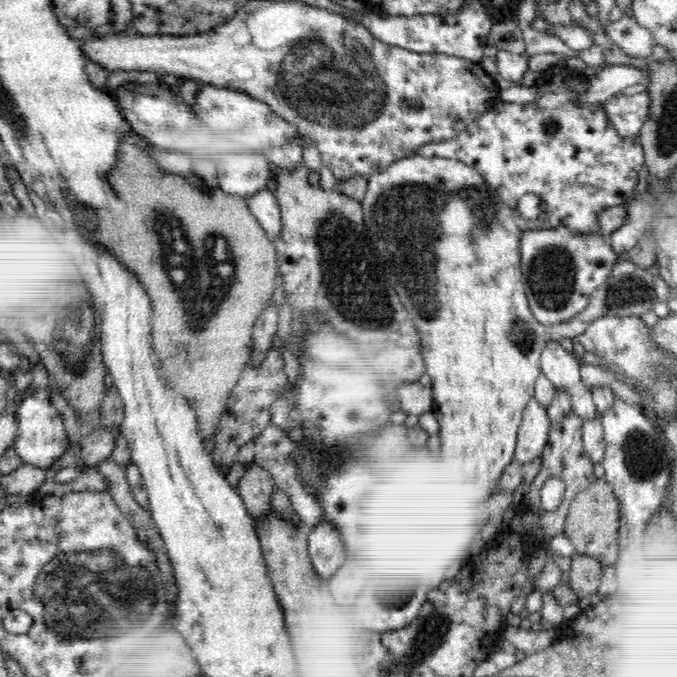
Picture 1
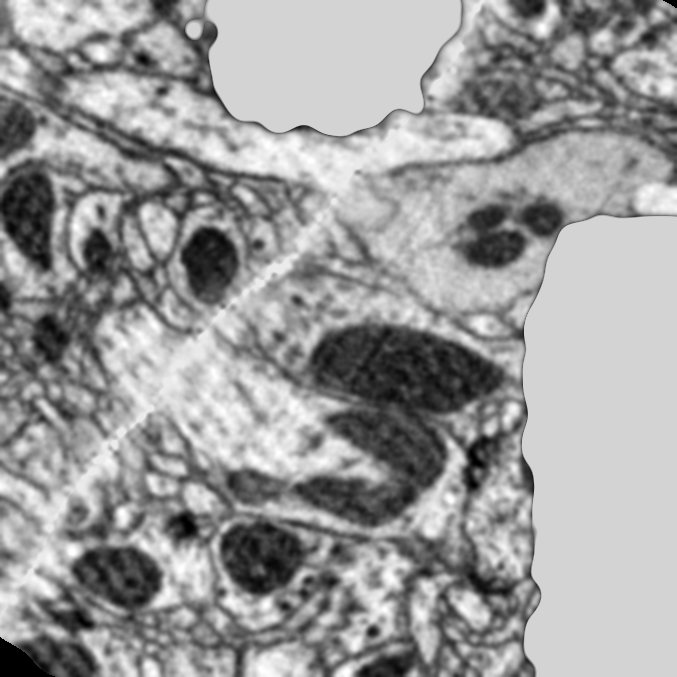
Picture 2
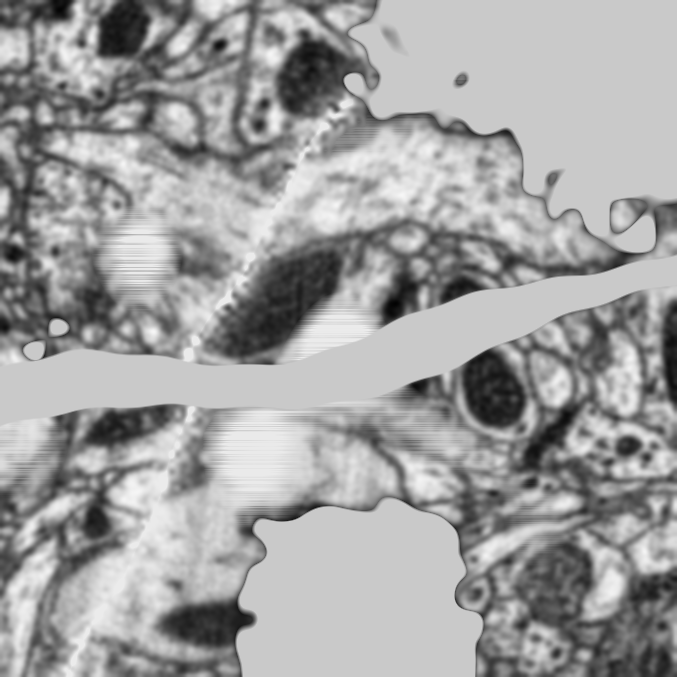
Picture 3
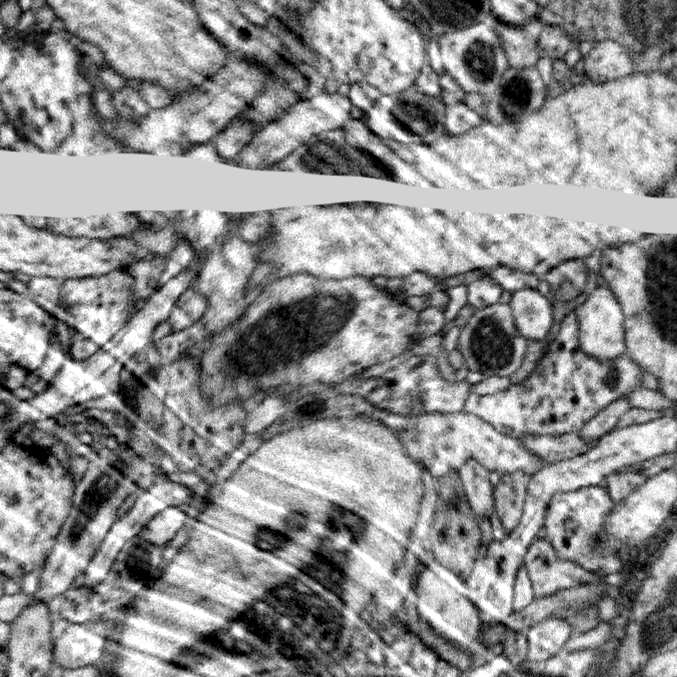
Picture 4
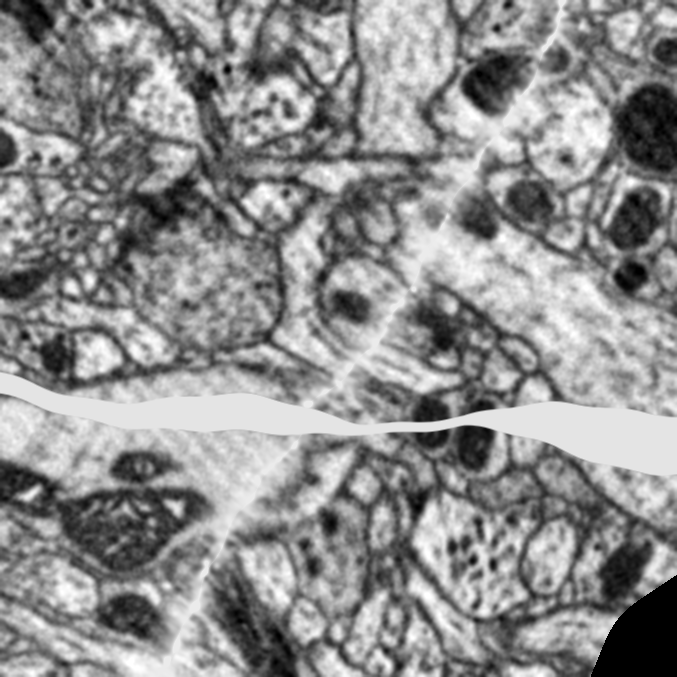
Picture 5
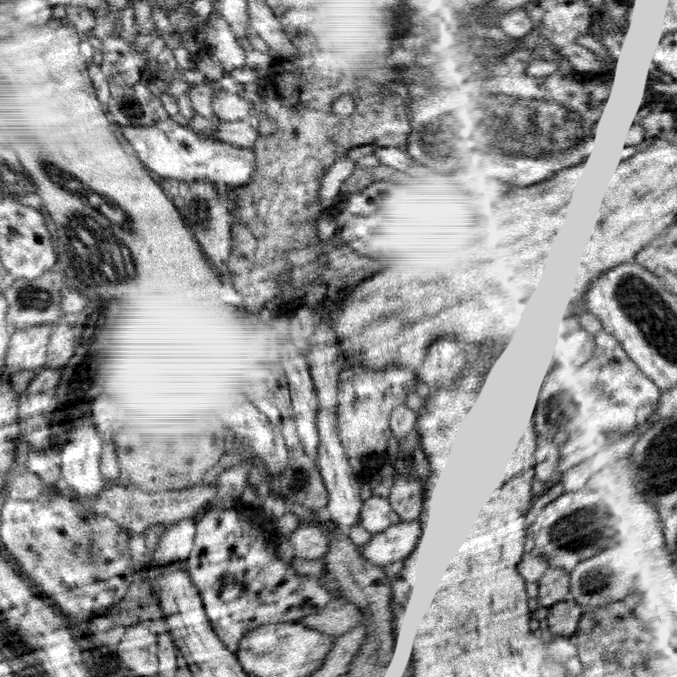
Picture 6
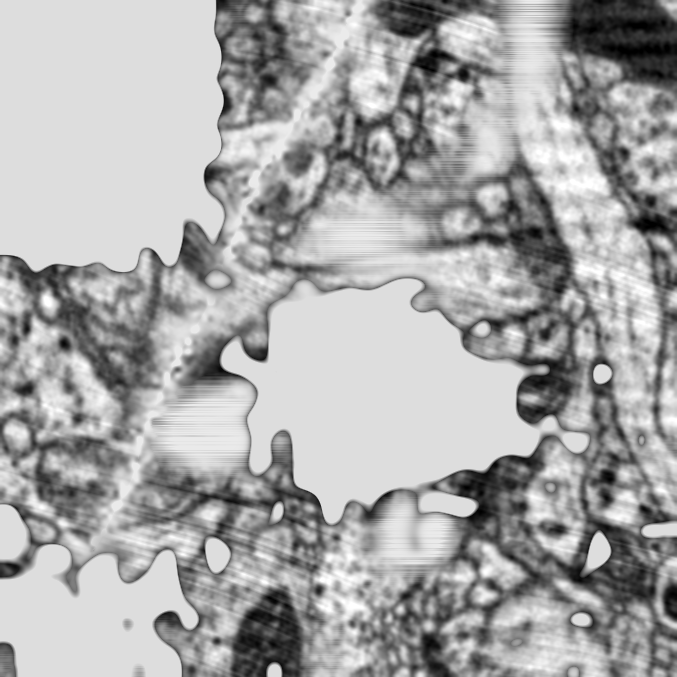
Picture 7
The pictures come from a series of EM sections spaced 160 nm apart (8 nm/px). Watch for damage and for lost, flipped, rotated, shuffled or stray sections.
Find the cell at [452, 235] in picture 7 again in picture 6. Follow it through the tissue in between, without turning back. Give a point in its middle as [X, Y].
[135, 510]

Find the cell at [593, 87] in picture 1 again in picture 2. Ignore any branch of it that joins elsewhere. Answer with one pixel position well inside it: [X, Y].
[424, 619]

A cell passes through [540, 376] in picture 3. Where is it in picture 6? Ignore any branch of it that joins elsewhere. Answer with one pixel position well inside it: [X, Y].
[393, 545]

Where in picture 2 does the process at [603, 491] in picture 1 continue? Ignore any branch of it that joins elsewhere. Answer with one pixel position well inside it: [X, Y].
[37, 454]

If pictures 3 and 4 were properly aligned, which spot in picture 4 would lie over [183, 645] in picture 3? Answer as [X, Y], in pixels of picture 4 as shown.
[253, 651]

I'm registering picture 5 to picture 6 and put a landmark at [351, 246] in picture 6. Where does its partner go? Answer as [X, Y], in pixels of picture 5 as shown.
[290, 253]

